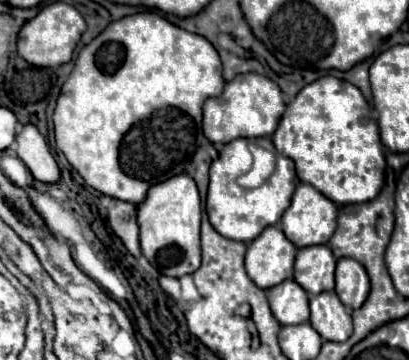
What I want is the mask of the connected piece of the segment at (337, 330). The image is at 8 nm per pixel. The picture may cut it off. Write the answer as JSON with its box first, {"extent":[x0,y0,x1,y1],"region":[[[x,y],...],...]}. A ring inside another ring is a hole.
{"extent":[311,292,353,342],"region":[[[321,292],[311,298],[311,326],[323,340],[345,342],[353,332],[351,312],[335,292]]]}

